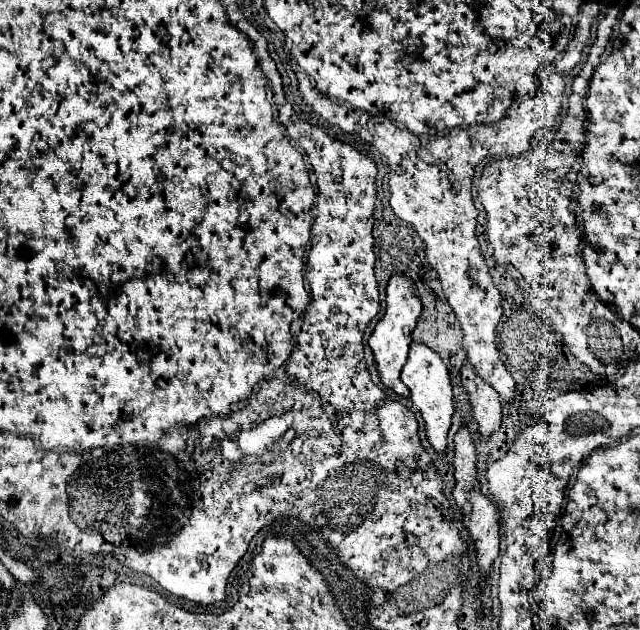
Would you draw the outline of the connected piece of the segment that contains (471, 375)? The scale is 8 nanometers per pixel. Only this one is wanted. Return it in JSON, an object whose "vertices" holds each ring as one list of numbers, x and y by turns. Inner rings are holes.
{"vertices":[[469,363,461,367,461,381,469,395,469,403,473,407,473,419,479,425,479,435,489,437,501,425,501,399,491,385,479,379]]}

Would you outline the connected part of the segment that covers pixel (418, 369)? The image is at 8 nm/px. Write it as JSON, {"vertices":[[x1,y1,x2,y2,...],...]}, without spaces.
{"vertices":[[411,343,407,363,403,365,403,371,401,371,401,381,409,387,411,403,419,409,419,413,421,413,421,417,425,421,427,441,431,443,431,447,437,453,443,455,445,449,447,449,447,433,449,433,449,427,451,427,451,417,455,413,453,393,451,393,451,379,449,379,449,371,447,371,445,363,427,345]]}

